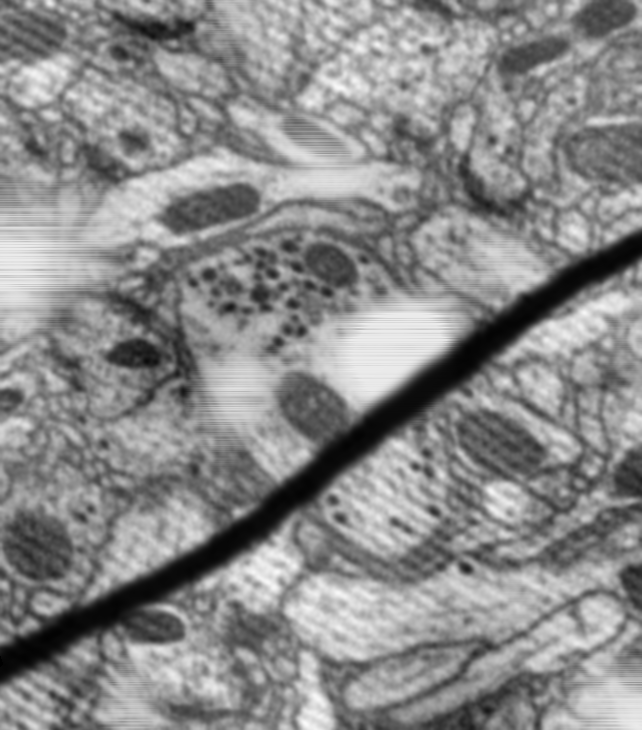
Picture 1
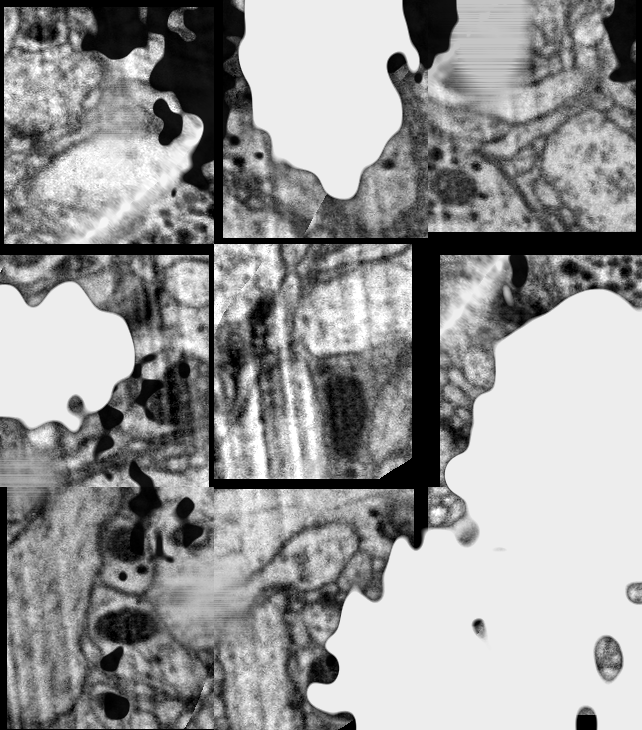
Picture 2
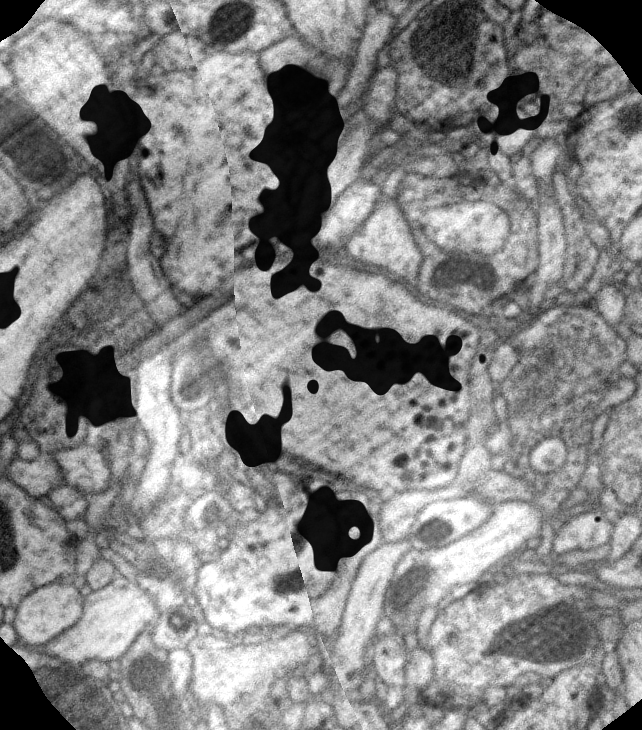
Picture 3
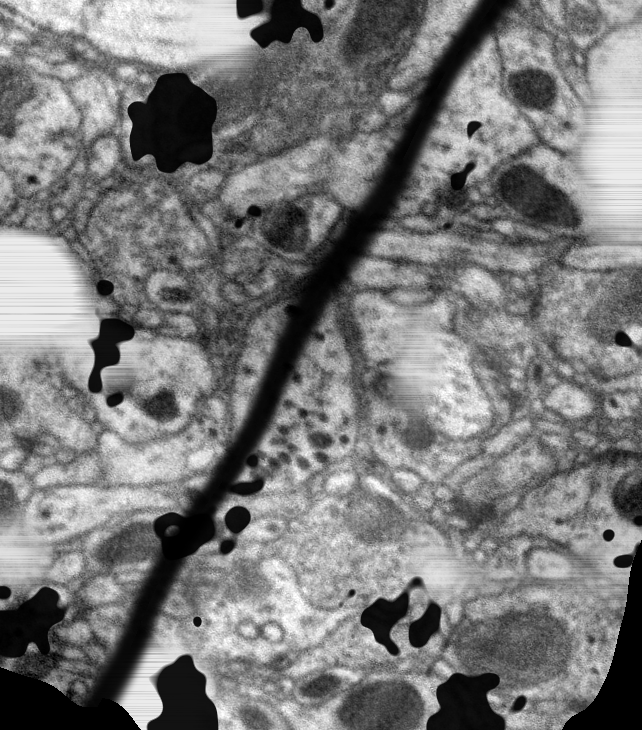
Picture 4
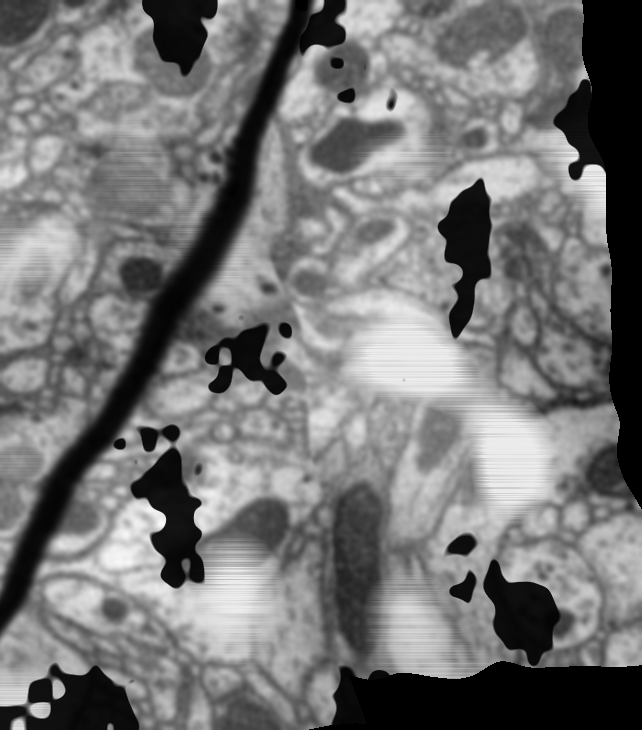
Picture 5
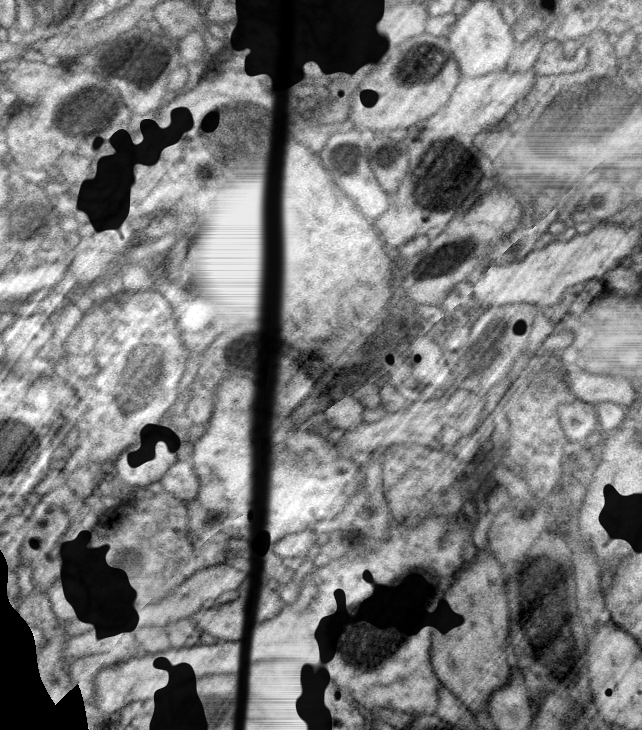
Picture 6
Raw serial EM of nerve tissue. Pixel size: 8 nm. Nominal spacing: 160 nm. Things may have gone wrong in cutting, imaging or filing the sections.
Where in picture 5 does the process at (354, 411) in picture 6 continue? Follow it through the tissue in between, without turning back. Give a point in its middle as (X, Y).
(179, 356)

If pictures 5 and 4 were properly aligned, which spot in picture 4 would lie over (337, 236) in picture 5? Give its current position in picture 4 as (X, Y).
(232, 302)

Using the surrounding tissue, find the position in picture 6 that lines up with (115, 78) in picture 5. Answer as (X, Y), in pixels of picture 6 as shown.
(193, 167)

